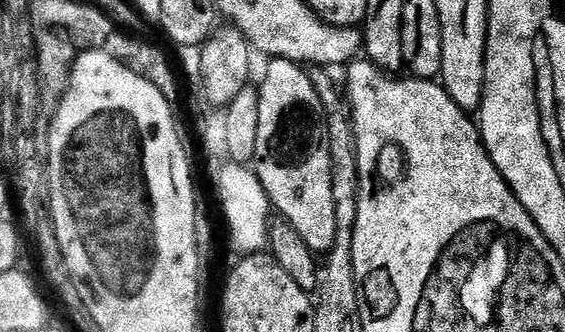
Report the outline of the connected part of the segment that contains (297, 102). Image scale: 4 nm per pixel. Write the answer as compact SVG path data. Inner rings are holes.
M271 58L266 64L266 76L262 79L262 87L257 88L258 104L260 105L260 133L256 133L256 153L253 162L258 163L256 166L256 174L258 180L262 182L262 188L269 197L273 210L277 212L281 218L290 222L293 229L300 233L300 237L307 242L311 250L315 253L329 253L333 249L333 243L336 241L336 203L333 201L332 191L332 155L329 153L329 123L326 120L324 107L321 104L320 97L313 88L309 74L299 64L286 59Z

